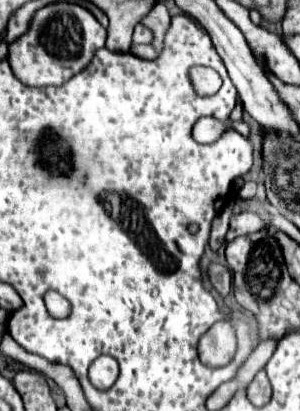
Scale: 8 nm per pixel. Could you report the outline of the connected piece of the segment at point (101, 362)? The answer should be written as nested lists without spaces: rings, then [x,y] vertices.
[[[99,357],[89,367],[89,379],[97,389],[109,389],[119,377],[119,365],[113,357]]]

